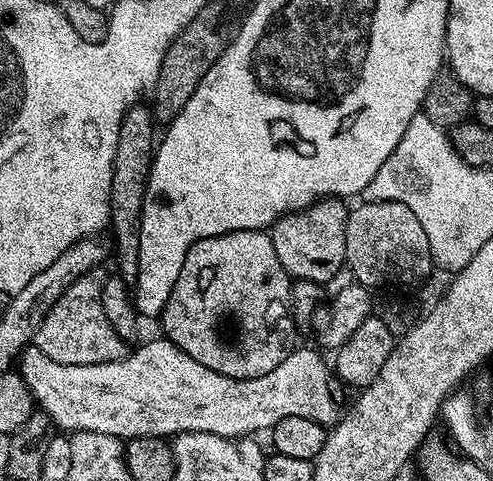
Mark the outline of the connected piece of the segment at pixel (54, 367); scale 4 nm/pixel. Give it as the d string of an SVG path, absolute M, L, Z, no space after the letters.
M158 336L155 342L135 345L125 356L111 362L96 364L60 364L52 356L44 356L40 348L33 344L26 347L20 355L20 373L24 384L30 389L37 409L50 419L59 431L104 432L113 438L129 440L132 438L169 439L188 432L208 432L216 436L239 439L257 435L257 430L269 432L274 425L288 416L306 418L320 426L333 427L340 417L338 402L330 391L332 370L314 350L294 350L264 376L255 378L229 378L223 374L204 368L192 356L185 354L179 346L173 346L165 337Z

